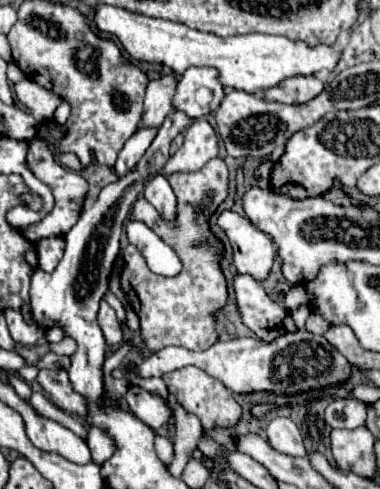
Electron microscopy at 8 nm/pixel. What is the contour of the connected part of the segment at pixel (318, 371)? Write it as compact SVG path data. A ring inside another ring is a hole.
M307 330L283 334L273 342L265 342L259 338L235 338L229 342L215 342L203 352L191 352L181 346L167 346L147 356L139 364L137 372L145 378L163 376L189 364L199 366L209 376L221 380L229 390L237 394L247 394L255 390L273 390L277 394L323 390L331 384L347 380L351 374L351 366L347 364L347 360L343 360L343 356L331 344L327 344L323 336L313 336Z

